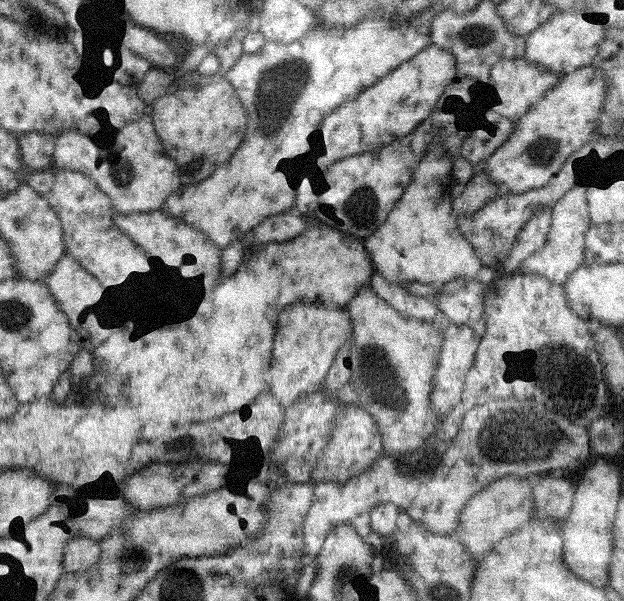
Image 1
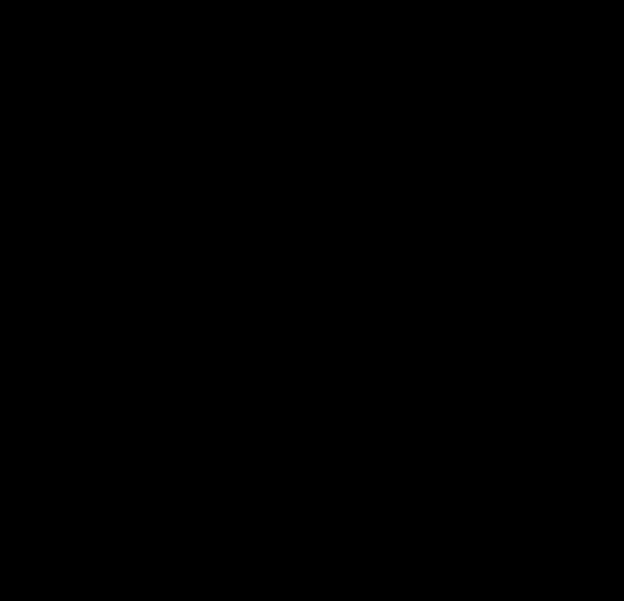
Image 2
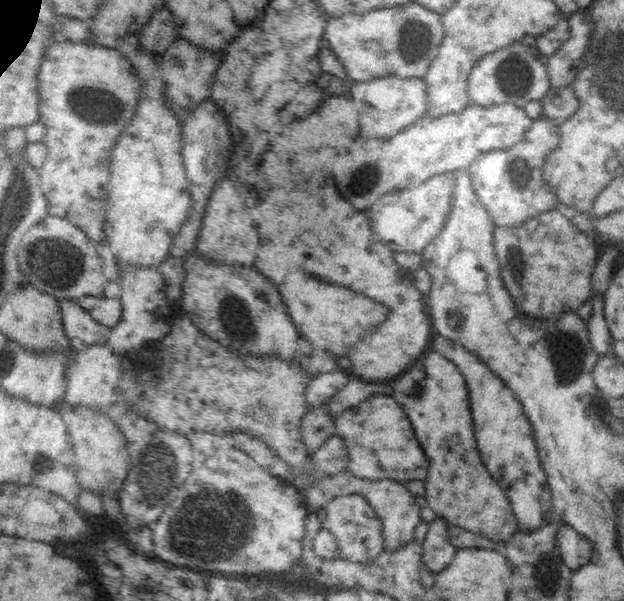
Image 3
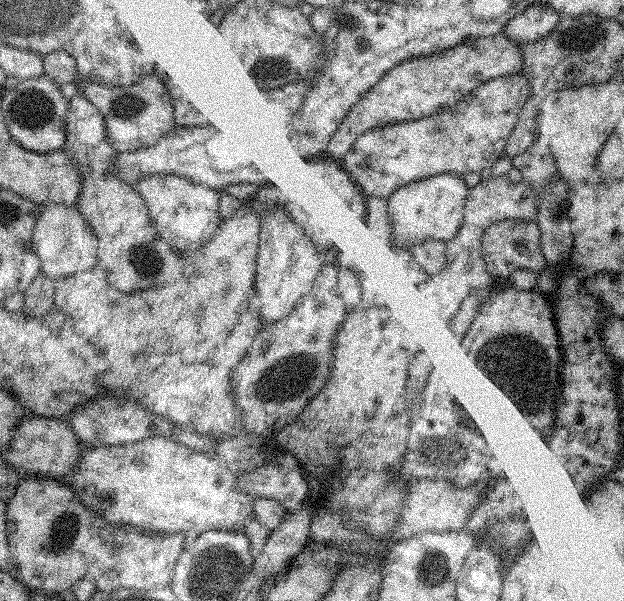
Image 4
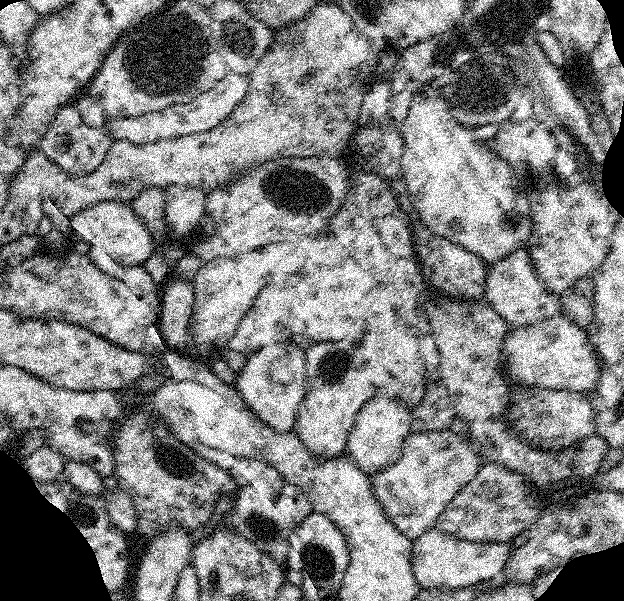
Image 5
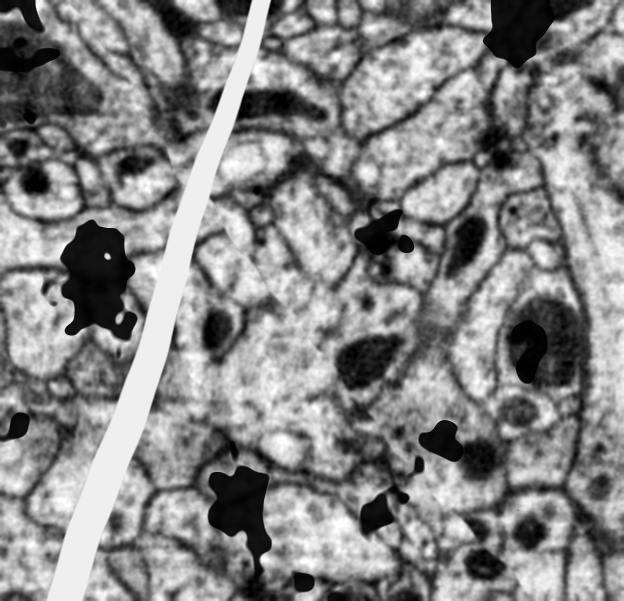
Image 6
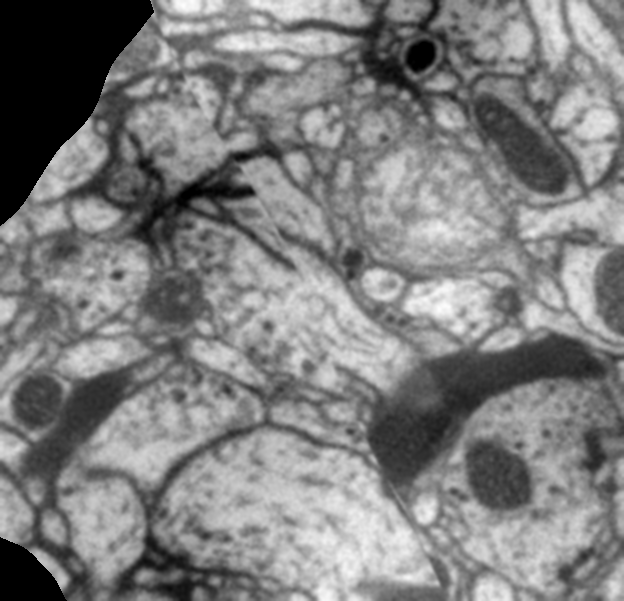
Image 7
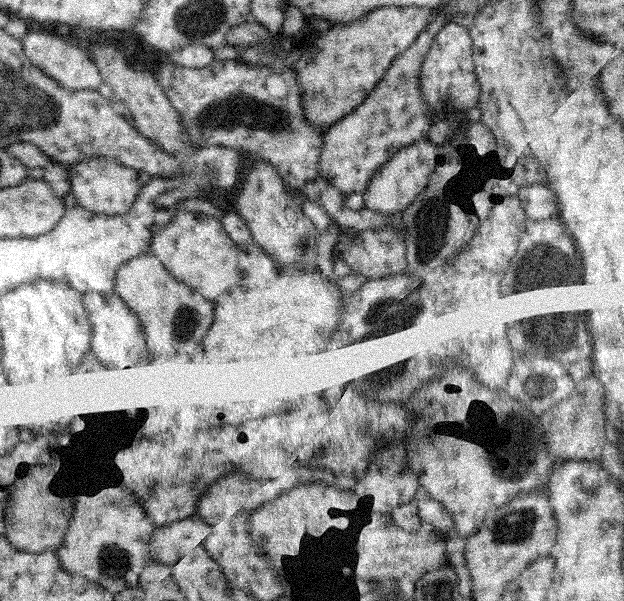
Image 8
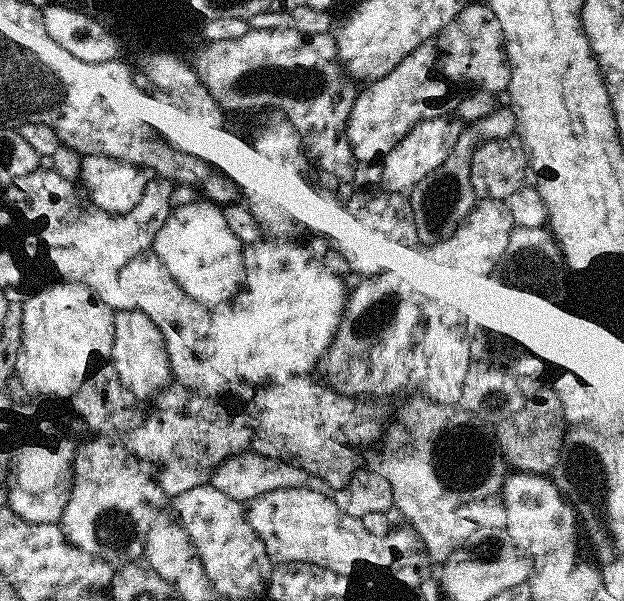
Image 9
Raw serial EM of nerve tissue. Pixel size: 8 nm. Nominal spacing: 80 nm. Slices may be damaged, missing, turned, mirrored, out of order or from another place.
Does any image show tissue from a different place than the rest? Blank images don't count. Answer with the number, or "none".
7

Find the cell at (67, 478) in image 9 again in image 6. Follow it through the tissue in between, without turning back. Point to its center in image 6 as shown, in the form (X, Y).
(21, 449)

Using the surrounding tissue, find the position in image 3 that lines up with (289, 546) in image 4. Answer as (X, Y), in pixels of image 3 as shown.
(72, 325)

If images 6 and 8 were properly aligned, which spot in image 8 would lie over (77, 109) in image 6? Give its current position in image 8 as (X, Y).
(38, 122)

